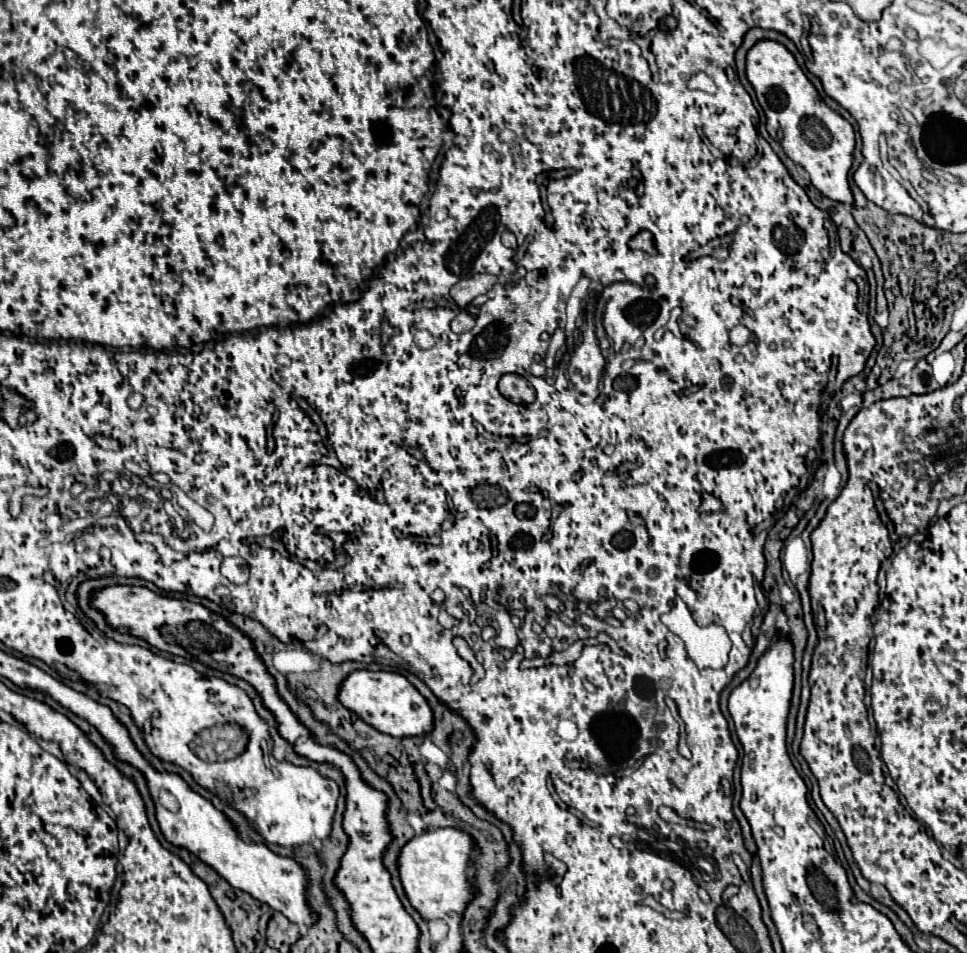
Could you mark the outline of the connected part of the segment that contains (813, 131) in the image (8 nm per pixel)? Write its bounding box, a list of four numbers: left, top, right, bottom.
[746,41,856,207]

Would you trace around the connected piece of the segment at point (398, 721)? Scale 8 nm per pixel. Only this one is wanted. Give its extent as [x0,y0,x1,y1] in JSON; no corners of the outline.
[338,671,434,737]

